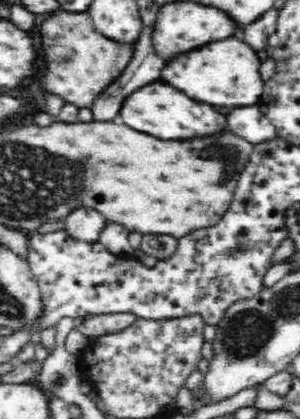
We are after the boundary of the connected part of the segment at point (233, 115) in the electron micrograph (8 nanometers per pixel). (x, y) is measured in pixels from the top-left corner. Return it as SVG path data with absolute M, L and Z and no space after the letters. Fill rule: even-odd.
M258 104L232 106L224 113L226 125L253 144L275 135L274 123L262 113Z

